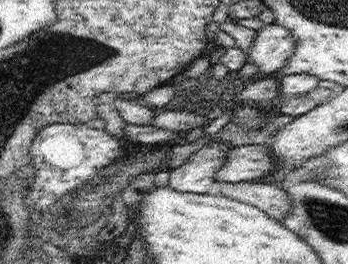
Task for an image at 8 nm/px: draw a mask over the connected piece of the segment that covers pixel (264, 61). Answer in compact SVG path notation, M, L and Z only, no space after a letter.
M276 21L259 30L257 41L248 61L259 67L261 73L271 74L289 66L298 41L293 30Z

